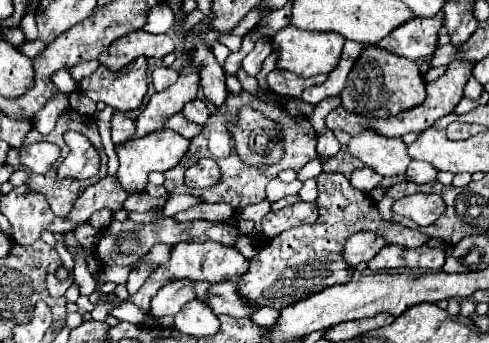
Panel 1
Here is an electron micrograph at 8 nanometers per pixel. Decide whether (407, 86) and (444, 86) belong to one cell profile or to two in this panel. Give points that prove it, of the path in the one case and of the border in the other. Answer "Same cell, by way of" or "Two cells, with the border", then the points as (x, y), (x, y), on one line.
Two cells, with the border (385, 118), (398, 115), (407, 109), (420, 105), (426, 97), (426, 83)

